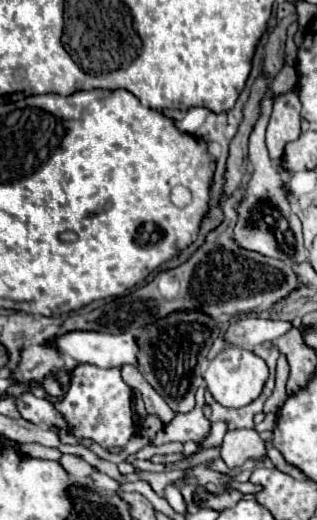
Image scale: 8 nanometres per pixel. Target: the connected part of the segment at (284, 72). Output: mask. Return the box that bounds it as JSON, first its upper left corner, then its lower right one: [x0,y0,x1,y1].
[271,66,297,94]

